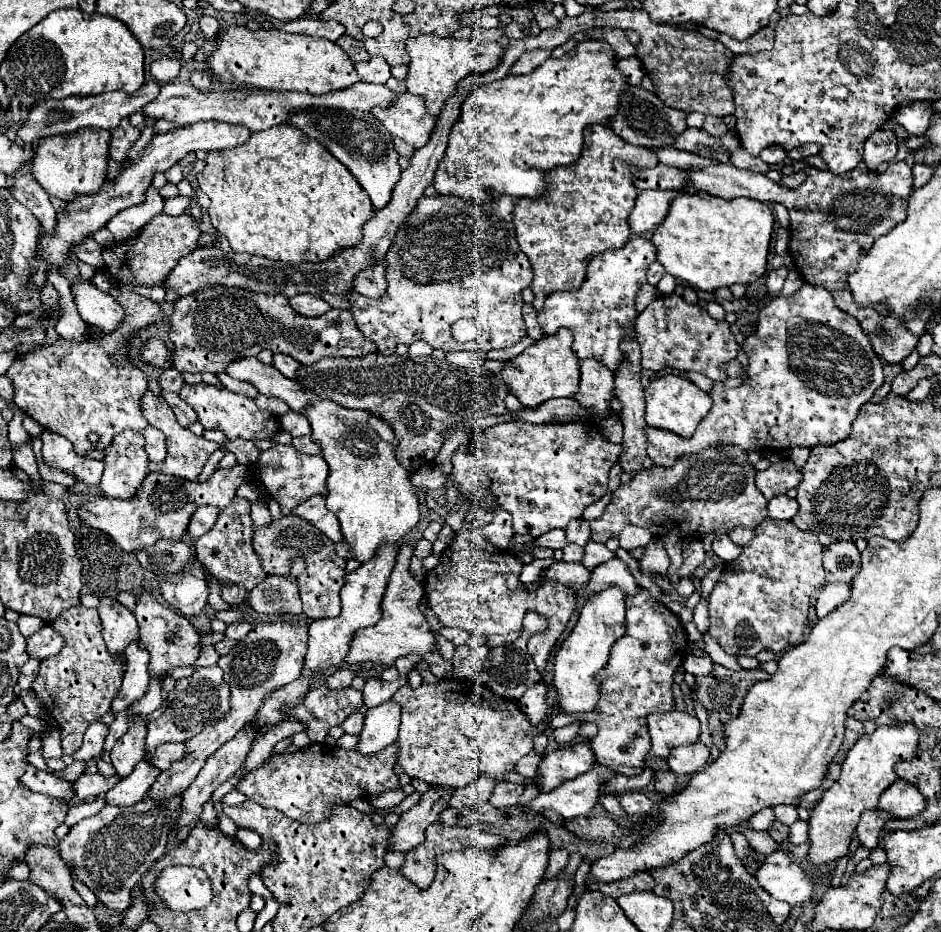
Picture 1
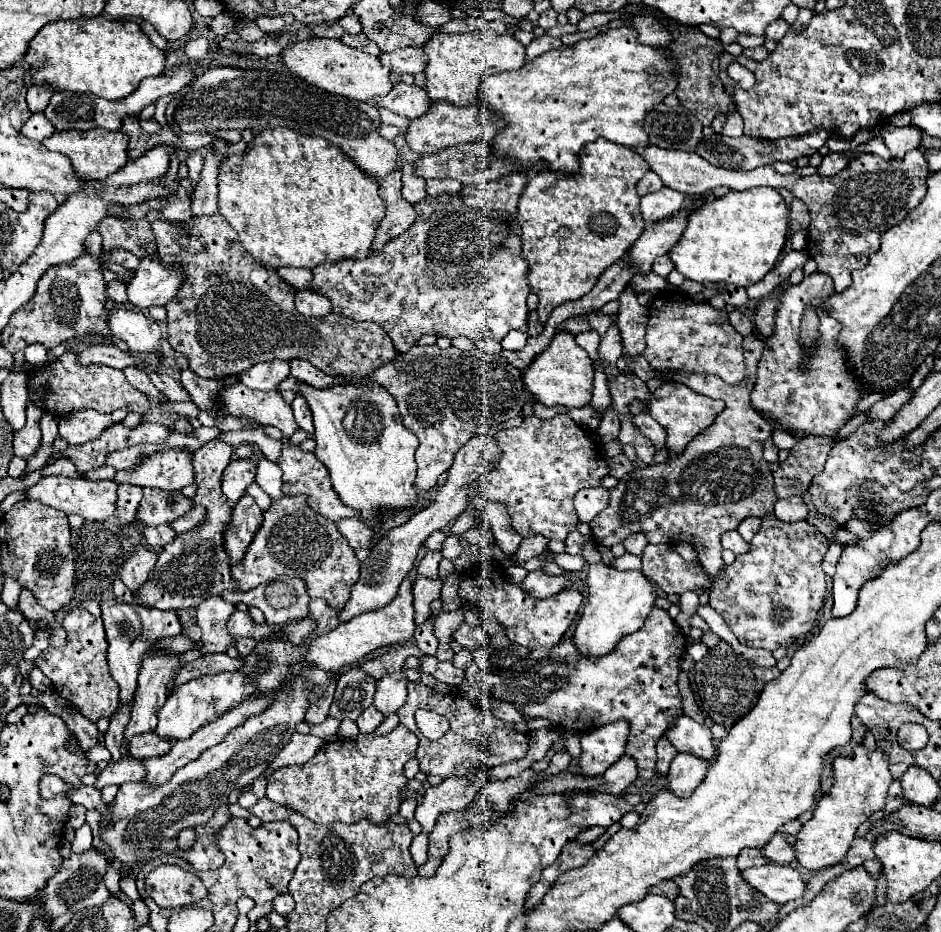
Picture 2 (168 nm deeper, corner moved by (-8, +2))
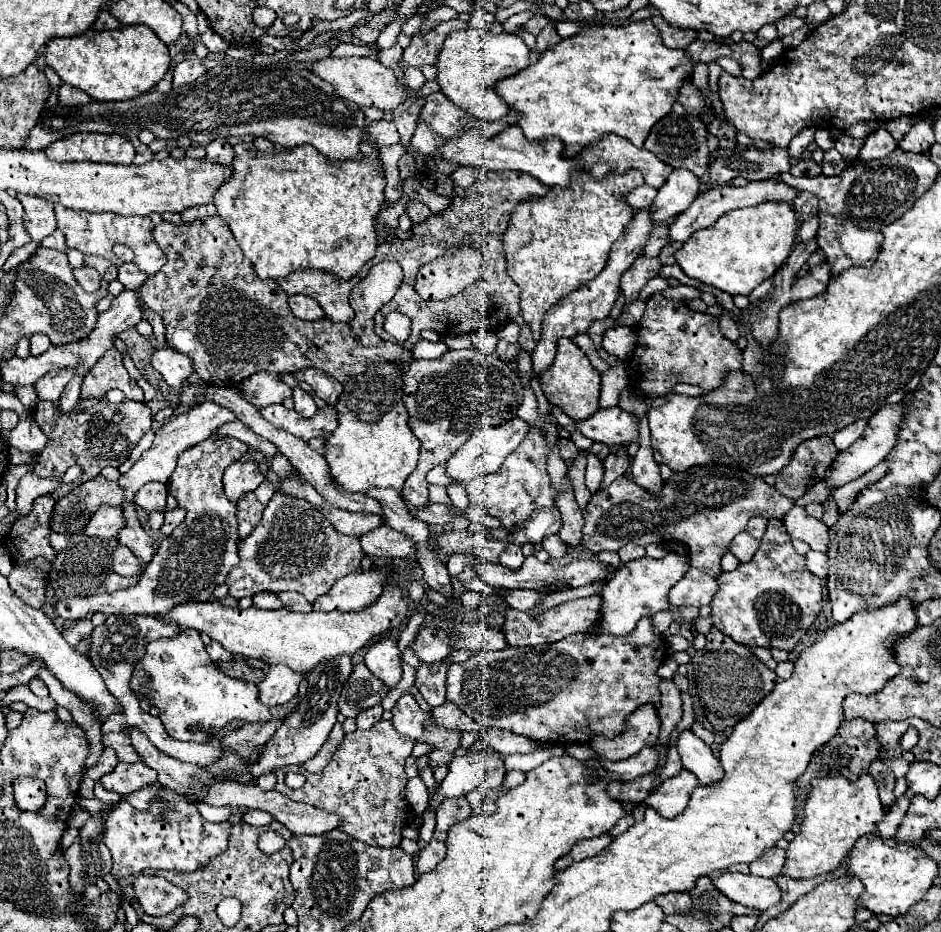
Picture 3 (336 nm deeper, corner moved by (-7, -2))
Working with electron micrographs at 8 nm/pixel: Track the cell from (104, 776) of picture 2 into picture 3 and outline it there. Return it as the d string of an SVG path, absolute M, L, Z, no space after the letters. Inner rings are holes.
M119 762L111 774L101 778L101 784L107 790L115 790L121 796L127 796L127 794L131 794L147 784L153 784L153 782L157 782L155 770L145 768L141 762L135 762L135 764Z

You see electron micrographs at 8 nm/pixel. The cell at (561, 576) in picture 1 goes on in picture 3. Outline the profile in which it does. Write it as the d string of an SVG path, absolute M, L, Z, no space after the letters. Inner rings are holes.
M497 590L497 598L505 600L509 608L531 612L541 602L541 592L535 590Z

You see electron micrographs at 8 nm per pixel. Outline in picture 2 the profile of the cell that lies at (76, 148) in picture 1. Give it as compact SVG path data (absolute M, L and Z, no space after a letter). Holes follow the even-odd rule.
M92 128L86 132L80 130L64 130L64 132L54 132L50 138L46 138L42 144L46 146L50 142L50 150L58 150L64 152L74 166L74 172L80 180L104 180L108 174L116 172L120 166L126 164L128 154L128 136L124 136L120 130L112 132L106 128Z

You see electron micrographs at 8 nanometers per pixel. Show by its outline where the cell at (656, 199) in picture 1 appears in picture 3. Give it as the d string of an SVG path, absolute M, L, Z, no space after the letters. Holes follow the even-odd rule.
M685 168L673 170L671 176L667 176L665 184L657 190L651 218L655 222L667 222L683 214L699 196L699 188L701 182L693 172L687 172Z

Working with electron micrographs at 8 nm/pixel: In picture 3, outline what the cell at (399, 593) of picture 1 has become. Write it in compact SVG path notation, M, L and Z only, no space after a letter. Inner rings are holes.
M389 584L383 590L383 596L365 610L359 612L309 612L297 614L291 610L259 610L259 608L229 608L219 600L209 602L187 602L175 606L163 616L155 616L163 622L175 622L183 628L193 628L205 632L211 640L217 640L227 652L239 654L245 658L259 658L267 664L285 664L295 672L309 674L317 662L335 658L337 654L353 656L363 648L373 636L387 634L397 630L407 618L407 602L399 586Z

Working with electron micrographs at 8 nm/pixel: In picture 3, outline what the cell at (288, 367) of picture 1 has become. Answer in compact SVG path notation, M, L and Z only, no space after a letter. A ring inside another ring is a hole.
M307 368L307 370L299 370L293 374L299 382L305 382L311 386L311 392L319 398L323 398L327 404L335 406L339 400L339 394L343 392L343 386L333 380L331 376L327 376L325 372L319 372L315 368Z

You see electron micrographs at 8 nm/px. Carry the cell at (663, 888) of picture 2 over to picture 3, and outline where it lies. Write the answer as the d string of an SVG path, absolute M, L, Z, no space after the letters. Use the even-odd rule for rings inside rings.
M669 892L661 894L655 898L655 904L665 912L665 914L683 914L689 912L693 906L693 900L687 892Z

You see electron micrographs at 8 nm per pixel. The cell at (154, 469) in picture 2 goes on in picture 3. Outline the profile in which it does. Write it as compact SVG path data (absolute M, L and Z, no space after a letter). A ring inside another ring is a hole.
M101 474L93 480L87 480L75 486L67 496L55 500L55 512L51 514L51 532L59 534L81 534L91 520L93 512L107 504L107 506L121 506L123 490L119 490L117 482L105 480Z

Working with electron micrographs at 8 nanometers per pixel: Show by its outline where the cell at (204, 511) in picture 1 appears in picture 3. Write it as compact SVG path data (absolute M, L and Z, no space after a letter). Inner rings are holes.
M175 508L171 512L165 512L165 522L161 526L161 532L165 536L169 536L183 522L183 518L185 518L185 510L181 510L181 508Z

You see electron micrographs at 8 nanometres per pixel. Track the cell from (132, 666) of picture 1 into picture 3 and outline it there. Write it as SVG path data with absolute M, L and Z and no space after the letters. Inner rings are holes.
M105 748L103 754L99 756L99 762L97 762L93 768L89 768L89 770L85 772L85 776L89 776L91 780L99 782L99 780L101 780L107 772L111 772L115 766L117 766L117 756L115 756L115 752L113 752L111 748Z

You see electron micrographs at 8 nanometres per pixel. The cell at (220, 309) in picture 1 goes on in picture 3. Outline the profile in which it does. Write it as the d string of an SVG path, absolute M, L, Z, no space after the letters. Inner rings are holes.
M219 216L199 218L191 224L179 224L179 226L161 222L155 226L153 234L157 246L167 254L167 262L155 276L151 276L141 286L141 298L149 302L149 306L161 316L165 326L167 346L181 354L191 356L195 372L213 386L235 388L245 378L257 372L293 374L303 368L319 368L329 376L333 376L335 380L339 380L341 384L347 384L351 378L355 378L375 360L387 360L387 362L413 360L411 352L407 352L397 344L383 342L373 330L375 312L395 296L403 280L403 270L395 262L375 264L369 270L369 276L363 278L352 289L349 300L356 316L351 322L331 322L327 318L315 322L303 322L293 316L287 304L287 294L273 280L261 280L255 274L251 262L243 256L239 244L235 242L227 224Z

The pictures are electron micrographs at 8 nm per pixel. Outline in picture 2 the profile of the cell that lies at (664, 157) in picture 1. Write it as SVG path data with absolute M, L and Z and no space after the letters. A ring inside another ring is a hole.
M628 26L610 28L570 48L550 50L514 72L486 76L480 83L478 99L506 122L490 152L482 152L480 142L446 148L432 156L420 156L416 174L422 178L454 178L462 186L480 186L510 172L528 174L542 162L548 162L552 172L576 174L580 148L600 136L628 148L648 148L650 142L642 130L644 116L674 92L676 84L676 72L664 60L662 50L638 44L636 32Z

